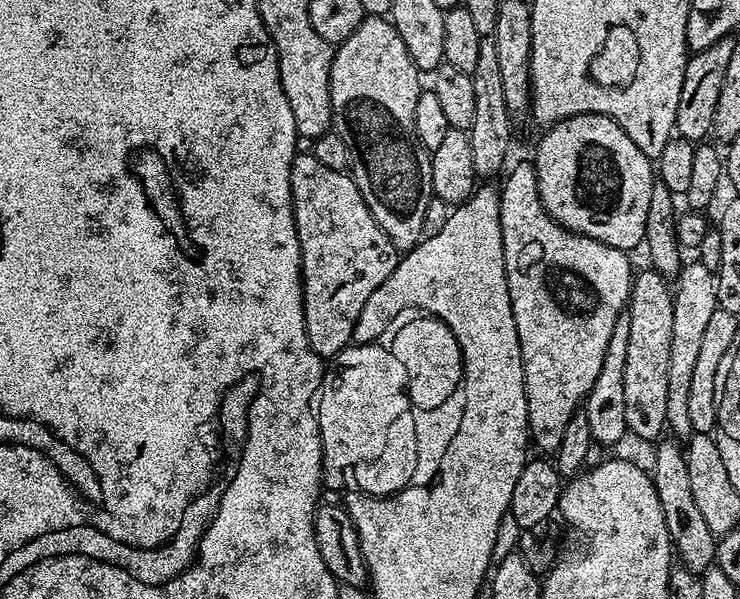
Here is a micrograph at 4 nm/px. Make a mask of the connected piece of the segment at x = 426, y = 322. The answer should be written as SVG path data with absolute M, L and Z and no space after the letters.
M416 314L411 318L405 319L391 333L387 344L391 348L396 348L396 356L408 368L412 396L414 396L414 400L418 404L434 406L434 404L442 402L448 396L448 392L452 390L452 386L459 379L460 346L447 325L436 319L435 316Z

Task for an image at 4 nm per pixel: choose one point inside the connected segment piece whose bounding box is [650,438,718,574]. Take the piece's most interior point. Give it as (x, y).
(694, 544)

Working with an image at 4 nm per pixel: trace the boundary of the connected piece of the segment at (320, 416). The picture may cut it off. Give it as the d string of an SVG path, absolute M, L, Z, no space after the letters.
M383 343L352 344L331 357L324 369L324 378L314 404L325 469L331 473L340 468L340 464L352 464L352 460L364 460L364 456L372 456L372 452L376 452L376 444L380 444L380 436L384 436L384 428L392 424L404 406L404 372L401 372L400 364L388 355Z

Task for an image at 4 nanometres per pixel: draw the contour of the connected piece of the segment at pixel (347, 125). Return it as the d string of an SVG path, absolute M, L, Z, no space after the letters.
M383 16L365 18L358 30L354 30L354 34L335 49L330 66L332 128L338 138L346 142L346 150L350 150L350 175L356 181L366 206L370 206L370 214L374 214L386 238L394 242L396 251L401 254L409 252L424 239L426 206L430 206L434 198L430 178L432 157L429 149L423 148L414 134L414 106L422 91L420 79L422 73L414 66L410 54L406 54L406 46L402 46L398 30L394 30L391 19Z

